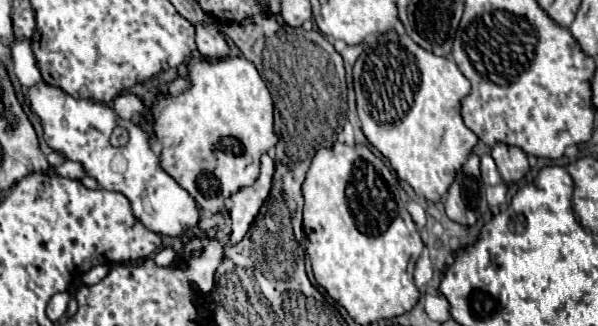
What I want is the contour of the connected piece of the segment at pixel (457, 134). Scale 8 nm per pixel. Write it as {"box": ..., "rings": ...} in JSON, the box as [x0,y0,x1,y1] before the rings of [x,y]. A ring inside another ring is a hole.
{"box":[353,31,477,201],"rings":[[[397,31],[371,35],[353,65],[357,113],[367,141],[379,149],[417,195],[441,201],[457,169],[477,143],[477,135],[461,119],[461,99],[471,85],[459,67],[433,51],[419,47]]]}

